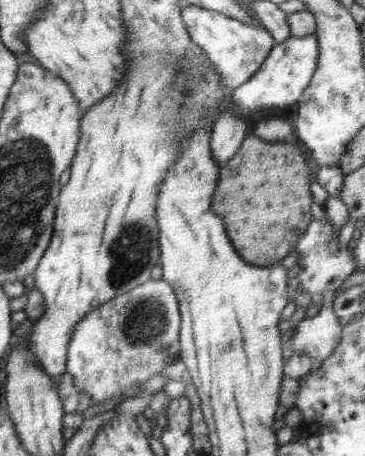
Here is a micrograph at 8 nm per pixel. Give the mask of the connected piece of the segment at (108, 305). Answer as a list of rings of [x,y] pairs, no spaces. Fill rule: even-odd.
[[[151,277],[146,283],[100,304],[74,326],[66,352],[66,372],[73,377],[75,385],[89,395],[93,405],[100,404],[124,393],[136,383],[142,384],[177,361],[180,324],[181,313],[174,290],[163,279]]]

